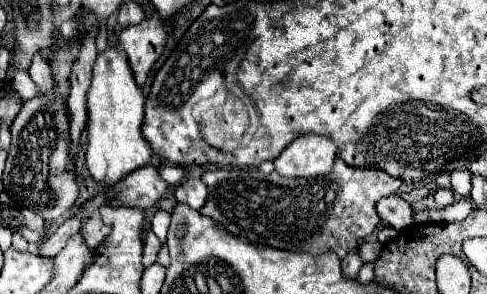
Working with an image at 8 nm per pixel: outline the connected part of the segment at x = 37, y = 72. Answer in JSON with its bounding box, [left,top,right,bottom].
[28,58,56,94]

